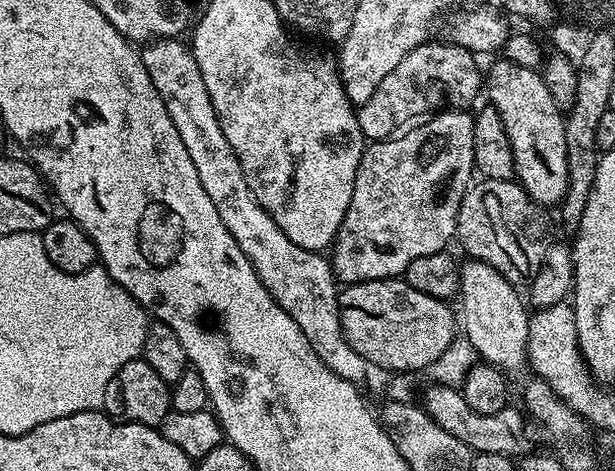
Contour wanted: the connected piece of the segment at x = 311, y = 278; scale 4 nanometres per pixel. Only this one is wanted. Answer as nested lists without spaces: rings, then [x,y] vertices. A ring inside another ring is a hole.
[[[183,39],[154,40],[145,43],[139,49],[142,66],[146,66],[146,74],[150,74],[150,82],[154,82],[154,90],[158,90],[158,98],[162,98],[162,106],[166,106],[166,114],[170,114],[170,122],[174,122],[174,130],[178,130],[178,138],[182,138],[182,146],[186,146],[186,154],[190,154],[190,162],[194,162],[194,170],[198,170],[198,178],[206,189],[206,195],[210,202],[214,202],[214,210],[218,210],[218,218],[226,225],[226,230],[234,234],[234,242],[238,242],[238,250],[246,254],[246,258],[254,266],[262,286],[270,290],[270,294],[298,322],[298,330],[306,334],[306,342],[342,378],[357,386],[363,385],[364,371],[370,368],[368,360],[346,342],[346,334],[342,330],[342,318],[340,317],[340,297],[338,295],[338,281],[336,273],[332,271],[332,265],[327,255],[319,252],[311,252],[302,246],[294,246],[282,230],[278,230],[278,224],[266,210],[254,198],[249,184],[246,183],[246,174],[242,174],[242,162],[238,162],[238,154],[226,142],[226,134],[222,134],[222,126],[218,126],[218,114],[214,114],[214,106],[210,102],[210,94],[206,94],[206,82],[202,82],[202,70],[198,70],[198,62],[192,56],[192,49]]]

